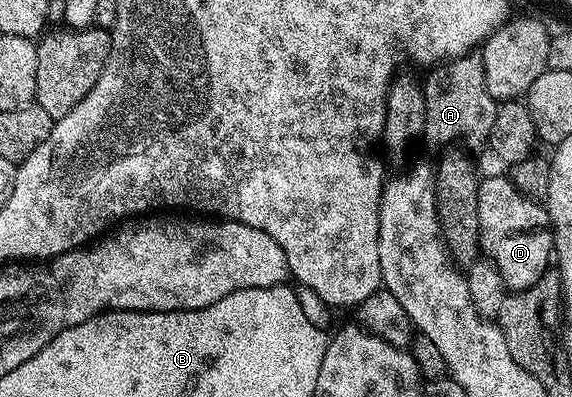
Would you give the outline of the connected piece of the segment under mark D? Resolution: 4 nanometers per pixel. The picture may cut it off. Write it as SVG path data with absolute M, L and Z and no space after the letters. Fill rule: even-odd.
M508 175L489 176L477 186L477 239L480 251L499 270L506 289L514 292L527 290L527 286L535 286L539 278L550 271L553 250L553 226L549 222L549 214L544 203L523 195L512 183Z

